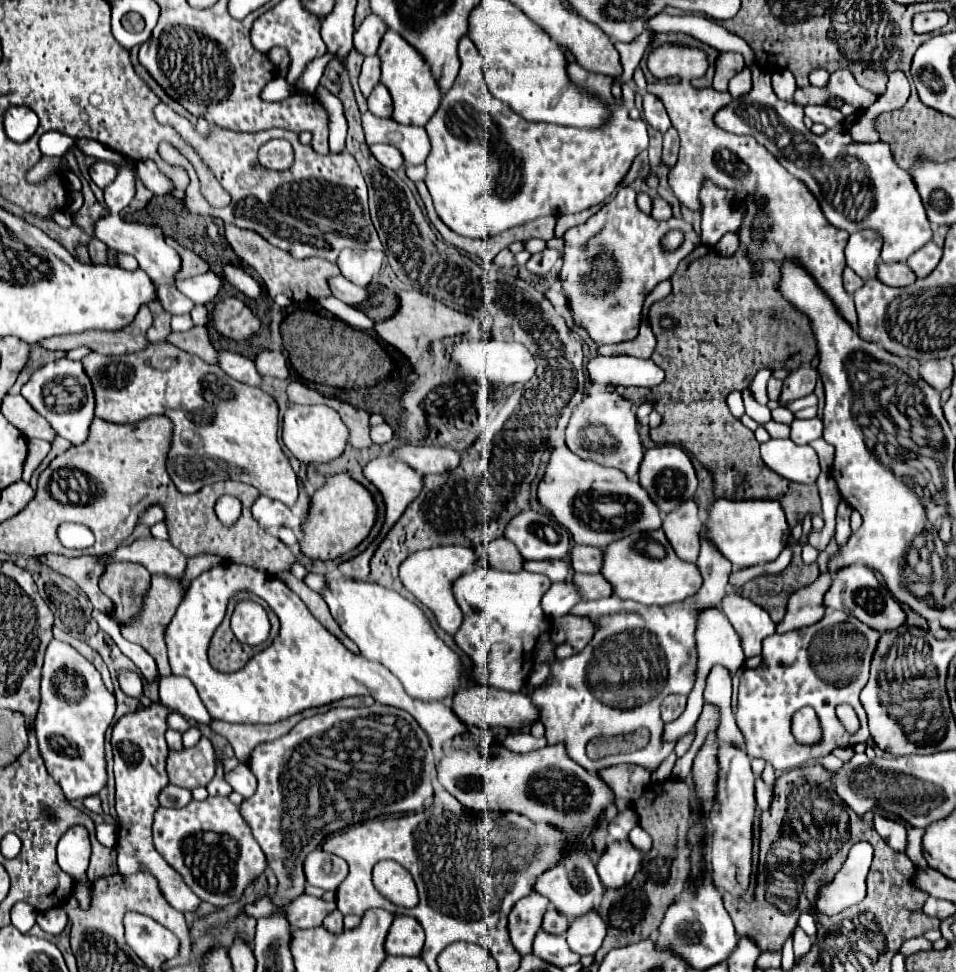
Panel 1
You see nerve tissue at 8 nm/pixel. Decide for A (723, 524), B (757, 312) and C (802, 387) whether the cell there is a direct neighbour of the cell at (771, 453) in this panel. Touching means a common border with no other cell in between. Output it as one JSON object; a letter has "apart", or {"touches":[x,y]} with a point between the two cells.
{"A":"apart","B":{"touches":[778,473]},"C":"apart"}

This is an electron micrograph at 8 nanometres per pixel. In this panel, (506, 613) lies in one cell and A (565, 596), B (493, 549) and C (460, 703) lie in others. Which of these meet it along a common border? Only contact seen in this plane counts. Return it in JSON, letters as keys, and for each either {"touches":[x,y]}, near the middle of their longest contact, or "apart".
{"A":{"touches":[541,606]},"B":{"touches":[498,569]},"C":{"touches":[494,687]}}

